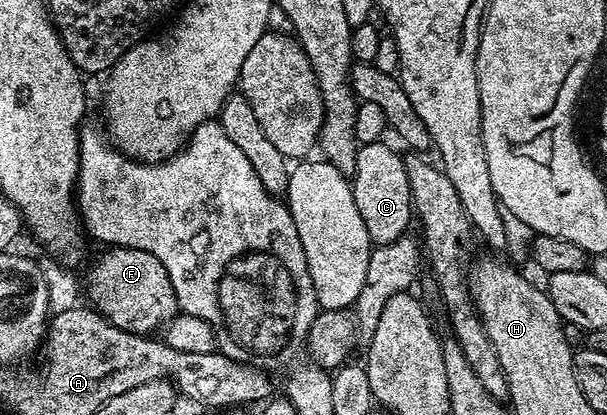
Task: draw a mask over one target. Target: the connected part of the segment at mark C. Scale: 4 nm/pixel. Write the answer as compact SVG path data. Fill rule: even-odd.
M380 140L373 144L362 144L355 157L355 173L351 182L353 200L357 200L357 212L361 212L361 220L365 220L365 229L369 232L375 246L384 246L393 240L404 237L408 233L407 225L413 222L413 203L409 176L403 163L404 155L398 154L391 146L386 146L386 141Z

